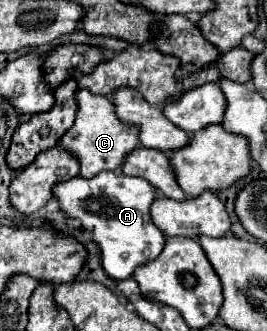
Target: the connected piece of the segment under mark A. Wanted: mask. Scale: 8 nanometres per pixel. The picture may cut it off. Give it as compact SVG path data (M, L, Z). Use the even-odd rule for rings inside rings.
M99 172L95 178L89 178L89 180L75 176L71 180L57 182L53 186L53 198L59 202L59 208L67 218L77 218L81 222L81 228L93 234L93 242L101 250L101 264L107 276L111 276L113 280L131 278L137 266L149 260L155 260L163 250L165 236L163 232L159 232L159 228L155 228L155 224L151 224L151 216L149 216L149 206L151 206L151 200L157 198L157 192L143 178L133 178L133 176L115 174L115 172Z

